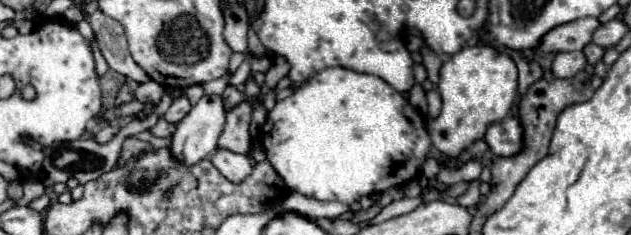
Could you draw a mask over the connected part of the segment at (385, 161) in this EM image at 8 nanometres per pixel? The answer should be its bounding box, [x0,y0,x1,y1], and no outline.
[262,66,432,204]

